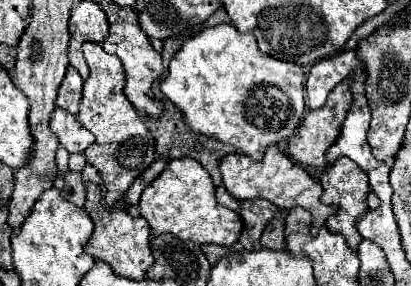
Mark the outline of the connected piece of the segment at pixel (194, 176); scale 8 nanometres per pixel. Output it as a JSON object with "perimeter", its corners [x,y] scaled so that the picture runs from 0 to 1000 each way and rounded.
{"perimeter":[[[428,552],[404,573],[394,608],[345,671],[341,748],[360,769],[370,818],[414,811],[443,839],[491,853],[535,853],[560,867],[589,818],[589,762],[526,706],[526,657],[487,566],[472,552]]]}

